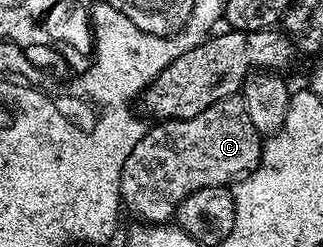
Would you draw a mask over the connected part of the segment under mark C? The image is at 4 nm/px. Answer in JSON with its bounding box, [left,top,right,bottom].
[121,97,263,225]

